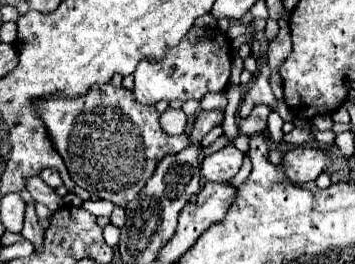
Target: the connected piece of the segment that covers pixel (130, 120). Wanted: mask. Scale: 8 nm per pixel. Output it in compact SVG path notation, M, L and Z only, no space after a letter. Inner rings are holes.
M93 86L89 94L75 100L49 96L35 102L35 106L49 130L51 142L65 160L73 182L103 200L111 200L115 206L125 206L125 202L137 196L163 156L189 146L185 134L165 134L159 126L159 112L155 106L133 102L131 92L123 86Z

